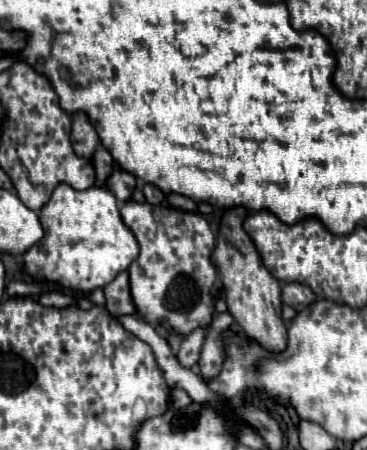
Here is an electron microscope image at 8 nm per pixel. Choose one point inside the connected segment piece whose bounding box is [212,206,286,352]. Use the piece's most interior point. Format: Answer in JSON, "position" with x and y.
{"position":[253,296]}

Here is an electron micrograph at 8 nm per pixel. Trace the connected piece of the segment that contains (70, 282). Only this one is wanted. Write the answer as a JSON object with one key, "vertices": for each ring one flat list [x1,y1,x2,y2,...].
{"vertices":[[56,186,50,202,40,210,40,222,44,238,24,254,24,270,30,276,88,294,112,282,138,258,138,240,124,224,114,194,104,186,88,190]]}

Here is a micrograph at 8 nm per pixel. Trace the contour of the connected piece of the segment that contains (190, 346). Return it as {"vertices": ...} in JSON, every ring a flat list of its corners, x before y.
{"vertices":[[196,328,194,332,188,334,188,338,184,338,184,342,180,344,178,350,178,360,182,366,186,368,194,368,198,358,200,358,200,350,202,350,202,342,204,342,204,328]]}

